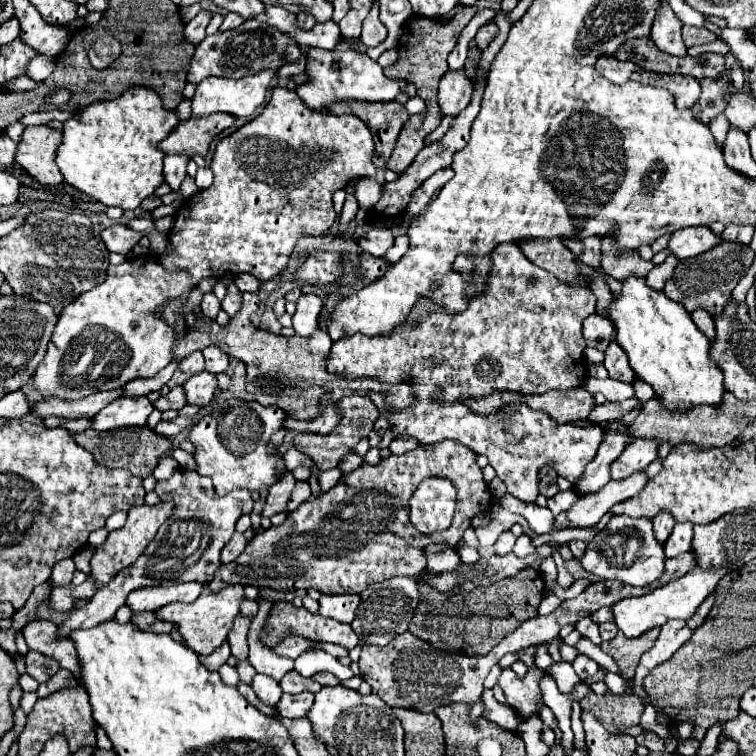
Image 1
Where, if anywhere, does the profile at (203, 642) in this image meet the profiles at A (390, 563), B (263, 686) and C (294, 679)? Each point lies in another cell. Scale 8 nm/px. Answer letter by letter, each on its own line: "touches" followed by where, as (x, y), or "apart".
A: touches (224, 586)
B: apart
C: apart

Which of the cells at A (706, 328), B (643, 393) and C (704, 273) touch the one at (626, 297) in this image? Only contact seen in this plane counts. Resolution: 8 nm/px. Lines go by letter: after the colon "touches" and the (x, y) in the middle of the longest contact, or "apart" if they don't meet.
A: touches (699, 330)
B: touches (648, 384)
C: touches (676, 301)

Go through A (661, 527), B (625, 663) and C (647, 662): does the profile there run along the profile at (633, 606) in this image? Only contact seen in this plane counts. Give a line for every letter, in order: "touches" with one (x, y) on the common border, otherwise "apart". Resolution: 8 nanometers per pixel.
A: apart
B: touches (637, 636)
C: touches (672, 619)

